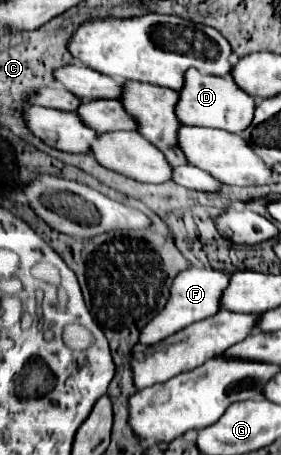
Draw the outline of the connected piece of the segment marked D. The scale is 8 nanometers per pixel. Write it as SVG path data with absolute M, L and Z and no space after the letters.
M189 69L185 77L185 85L179 91L181 99L177 105L179 119L183 125L193 125L193 127L213 127L213 129L223 129L229 133L241 133L245 131L251 121L253 121L253 111L257 107L255 99L247 95L243 89L237 87L231 75L227 77L213 77L213 75L203 75L197 69Z

